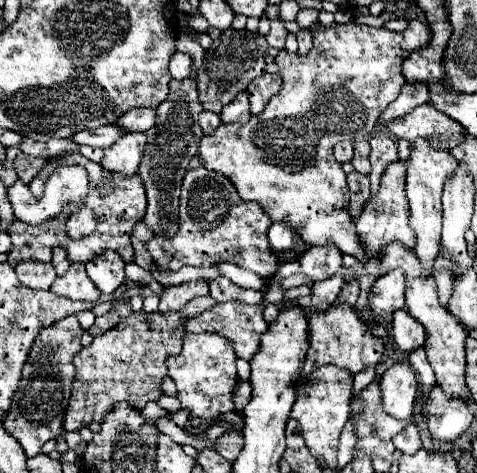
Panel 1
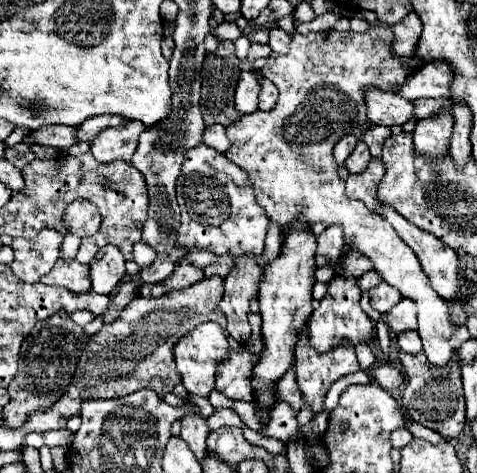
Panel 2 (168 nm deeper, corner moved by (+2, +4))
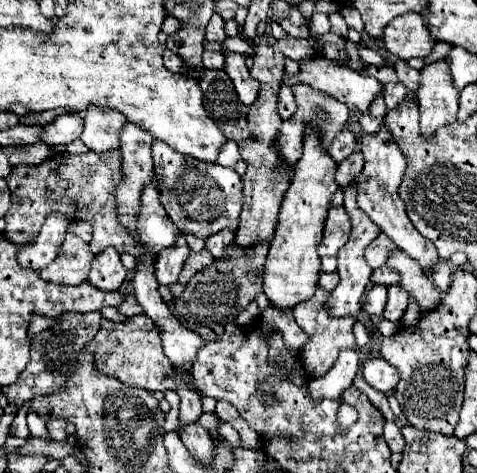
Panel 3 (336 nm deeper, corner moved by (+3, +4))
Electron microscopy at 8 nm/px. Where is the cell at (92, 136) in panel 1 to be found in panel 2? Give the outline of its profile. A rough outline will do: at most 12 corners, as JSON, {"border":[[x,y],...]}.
{"border":[[45,124],[29,132],[33,144],[69,148],[73,126]]}

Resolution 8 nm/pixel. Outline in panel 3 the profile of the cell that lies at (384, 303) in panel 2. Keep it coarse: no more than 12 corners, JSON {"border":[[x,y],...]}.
{"border":[[374,286],[364,300],[370,316],[380,316],[386,306],[386,286]]}

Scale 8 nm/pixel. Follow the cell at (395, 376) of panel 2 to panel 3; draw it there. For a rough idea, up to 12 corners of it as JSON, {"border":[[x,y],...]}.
{"border":[[384,358],[368,360],[364,380],[384,394],[392,392],[400,374]]}

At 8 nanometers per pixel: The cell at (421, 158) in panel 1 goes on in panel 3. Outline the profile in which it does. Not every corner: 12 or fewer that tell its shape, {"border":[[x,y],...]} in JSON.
{"border":[[444,60],[422,68],[420,132],[456,120],[458,90]]}

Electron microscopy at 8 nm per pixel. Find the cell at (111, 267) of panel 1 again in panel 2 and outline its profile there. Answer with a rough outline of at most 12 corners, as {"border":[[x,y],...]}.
{"border":[[115,246],[101,248],[89,266],[93,290],[111,294],[125,276]]}

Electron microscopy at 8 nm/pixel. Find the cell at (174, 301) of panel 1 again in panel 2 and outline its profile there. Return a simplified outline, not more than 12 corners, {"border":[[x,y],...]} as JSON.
{"border":[[181,258],[169,280],[167,292],[203,280],[201,268]]}

